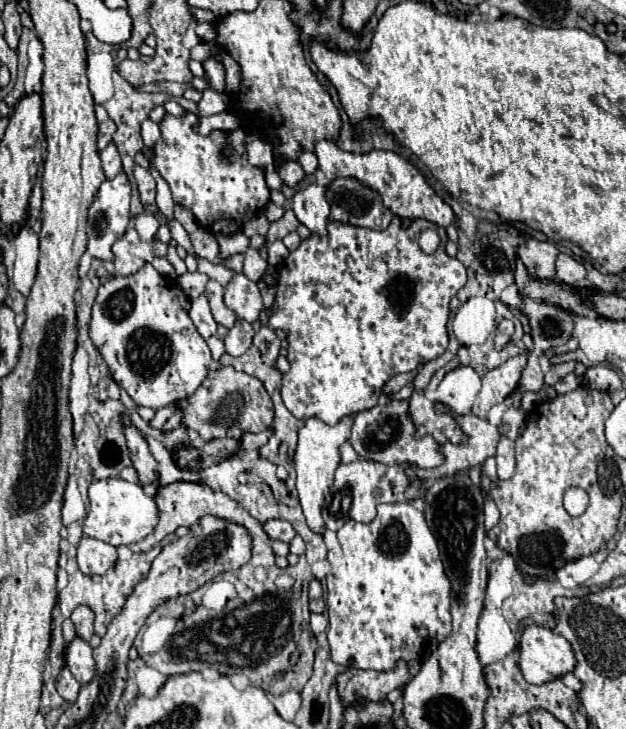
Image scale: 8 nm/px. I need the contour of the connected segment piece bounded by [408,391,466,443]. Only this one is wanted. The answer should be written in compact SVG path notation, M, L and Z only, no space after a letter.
M416 391L408 399L408 417L416 425L414 437L416 439L422 439L424 435L430 435L436 429L440 429L442 435L446 439L450 439L452 443L462 443L462 439L466 439L466 437L458 431L454 419L450 415L446 415L446 413L440 413L438 415L436 409L434 409L434 405L436 403L428 401L422 393L416 393Z

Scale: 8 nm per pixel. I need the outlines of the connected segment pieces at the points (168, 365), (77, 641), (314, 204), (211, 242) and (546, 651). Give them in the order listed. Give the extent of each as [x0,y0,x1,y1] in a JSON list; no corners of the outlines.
[[90,263,212,409],[66,635,94,683],[292,185,330,235],[190,229,222,263],[518,625,576,685]]

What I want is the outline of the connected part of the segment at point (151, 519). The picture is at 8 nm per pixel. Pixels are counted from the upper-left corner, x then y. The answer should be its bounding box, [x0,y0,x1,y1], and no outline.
[84,479,158,545]

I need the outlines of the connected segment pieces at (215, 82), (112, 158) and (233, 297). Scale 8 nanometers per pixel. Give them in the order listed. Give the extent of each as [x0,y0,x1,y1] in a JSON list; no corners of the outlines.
[[204,59,224,93],[100,143,122,179],[224,273,262,323]]

